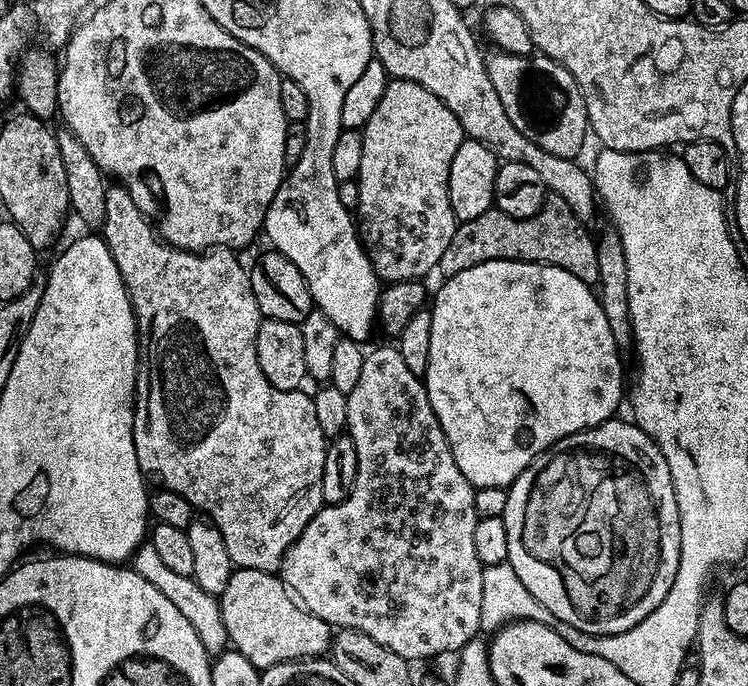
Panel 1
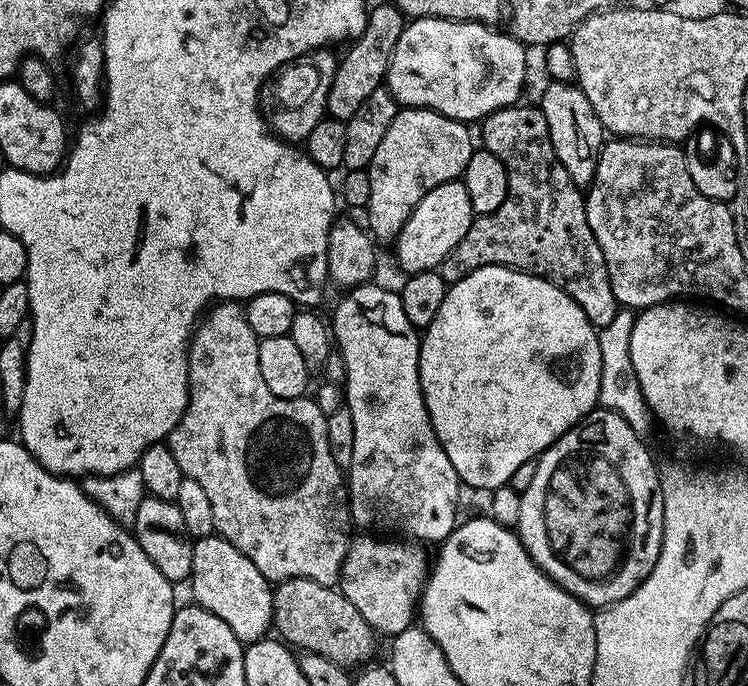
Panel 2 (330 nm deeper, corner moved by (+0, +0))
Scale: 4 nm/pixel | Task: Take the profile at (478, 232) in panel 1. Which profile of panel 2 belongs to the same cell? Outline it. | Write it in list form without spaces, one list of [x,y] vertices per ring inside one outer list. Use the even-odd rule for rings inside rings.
[[[517,102],[500,108],[485,116],[483,147],[494,154],[506,166],[508,193],[506,202],[485,216],[476,216],[470,230],[466,230],[466,238],[442,258],[438,269],[445,284],[457,284],[462,278],[474,274],[474,270],[486,266],[502,266],[517,268],[519,272],[528,272],[532,276],[541,276],[546,282],[558,286],[586,314],[592,327],[599,330],[614,322],[618,305],[614,298],[614,290],[610,286],[610,274],[606,270],[606,258],[602,254],[602,246],[594,238],[590,230],[590,222],[584,209],[585,193],[581,185],[575,184],[566,174],[566,166],[558,162],[558,154],[554,154],[554,146],[550,142],[550,126],[546,126],[546,114],[538,106],[532,108],[525,102]]]

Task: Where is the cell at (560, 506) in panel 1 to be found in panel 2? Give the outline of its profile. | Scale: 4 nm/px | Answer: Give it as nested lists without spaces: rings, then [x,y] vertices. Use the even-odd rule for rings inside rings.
[[[593,410],[577,422],[569,432],[562,434],[554,441],[545,452],[540,453],[536,460],[534,479],[530,486],[522,494],[522,518],[518,525],[518,535],[524,548],[530,554],[530,558],[542,569],[550,579],[560,588],[565,588],[570,594],[574,594],[583,604],[587,604],[593,610],[607,608],[609,604],[616,604],[622,598],[626,598],[654,570],[654,562],[658,562],[658,554],[662,550],[662,538],[664,537],[664,503],[662,502],[662,490],[660,489],[661,473],[656,472],[656,464],[648,453],[648,448],[643,444],[641,433],[633,430],[617,412],[607,410]]]

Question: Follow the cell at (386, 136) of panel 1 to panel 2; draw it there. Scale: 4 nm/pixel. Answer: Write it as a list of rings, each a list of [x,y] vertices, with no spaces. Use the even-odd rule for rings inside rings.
[[[401,107],[397,111],[394,122],[390,122],[390,130],[386,130],[367,167],[370,198],[366,227],[377,241],[395,241],[414,206],[418,206],[434,186],[463,177],[474,151],[468,128],[465,121],[443,116],[429,108]]]

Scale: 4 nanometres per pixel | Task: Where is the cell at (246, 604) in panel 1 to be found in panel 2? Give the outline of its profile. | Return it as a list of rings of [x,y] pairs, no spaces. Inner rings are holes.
[[[219,534],[201,536],[193,543],[194,566],[190,577],[192,597],[195,603],[208,612],[212,612],[247,646],[255,640],[263,640],[273,627],[272,594],[273,585],[242,550],[238,550]]]

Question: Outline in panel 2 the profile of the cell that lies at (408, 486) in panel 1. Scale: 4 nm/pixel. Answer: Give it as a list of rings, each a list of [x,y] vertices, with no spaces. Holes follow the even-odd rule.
[[[360,534],[349,543],[338,587],[347,600],[354,602],[354,610],[366,618],[373,632],[385,632],[385,637],[391,638],[413,627],[420,593],[430,571],[430,556],[424,553],[424,548],[423,543],[411,538],[381,538],[376,534]]]

